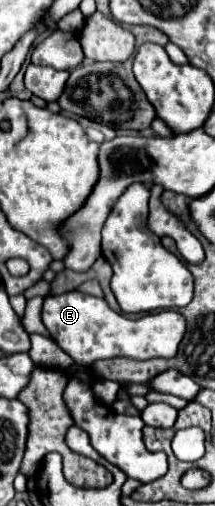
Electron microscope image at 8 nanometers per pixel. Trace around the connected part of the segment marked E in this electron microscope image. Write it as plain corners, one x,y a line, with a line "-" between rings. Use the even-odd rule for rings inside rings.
69,291
43,301
43,325
53,341
79,365
91,367
99,359
131,357
131,359
155,359
173,357
185,335
185,317
177,311
161,311
139,319
129,319
115,313
105,299
93,297
83,291

